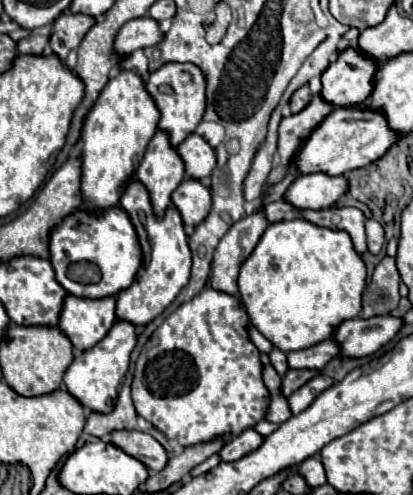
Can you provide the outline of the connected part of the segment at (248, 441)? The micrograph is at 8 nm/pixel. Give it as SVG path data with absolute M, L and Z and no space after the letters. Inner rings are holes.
M247 429L241 435L227 441L219 451L219 455L223 461L237 461L243 455L249 455L251 451L255 451L261 443L263 443L263 437L255 429Z

